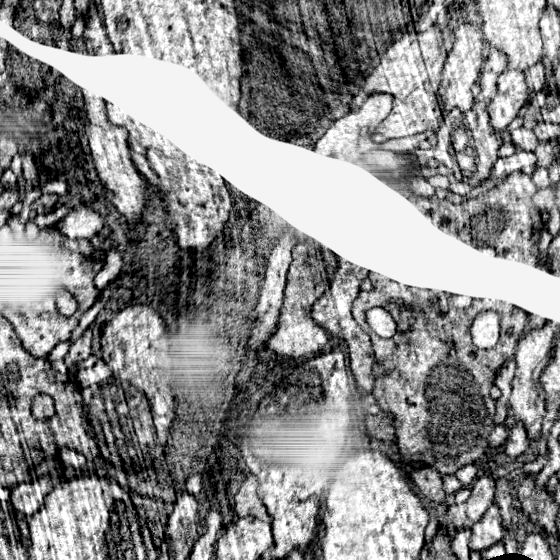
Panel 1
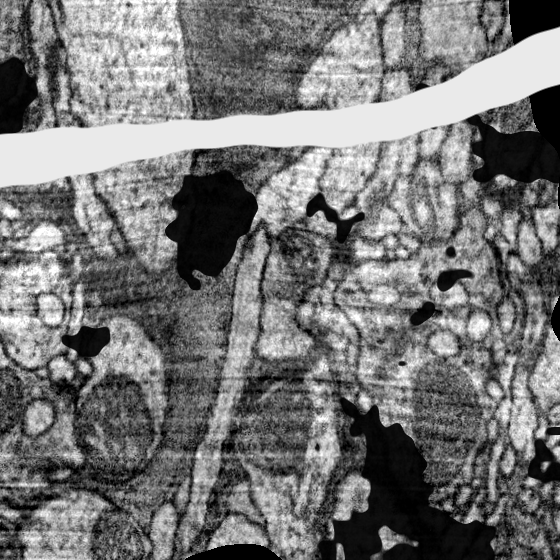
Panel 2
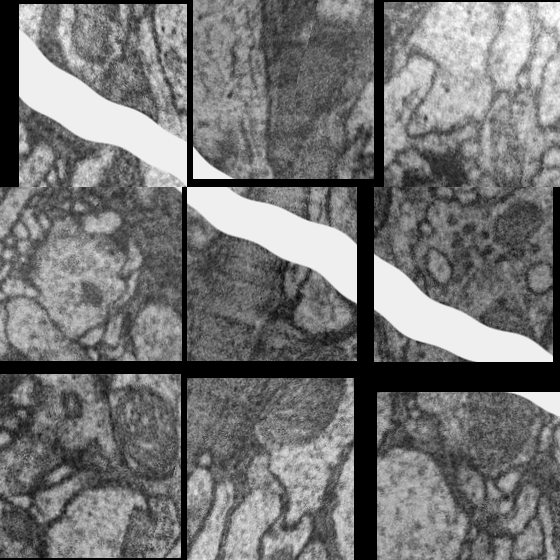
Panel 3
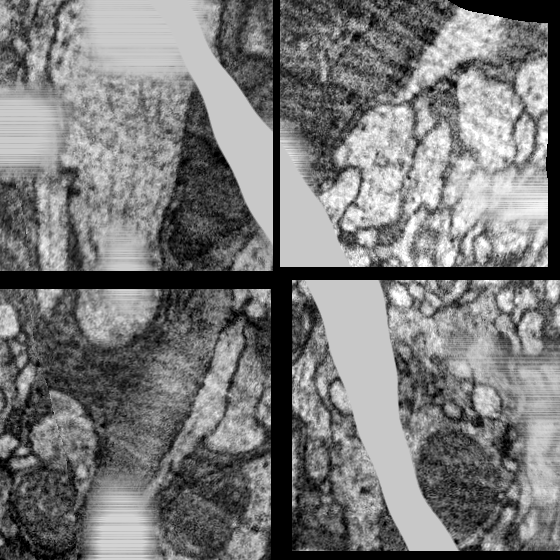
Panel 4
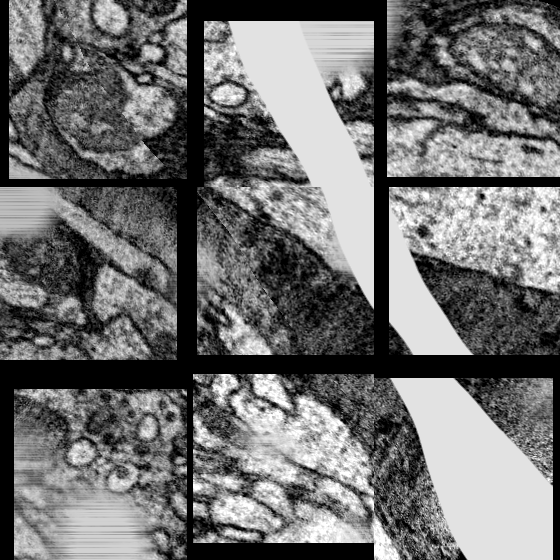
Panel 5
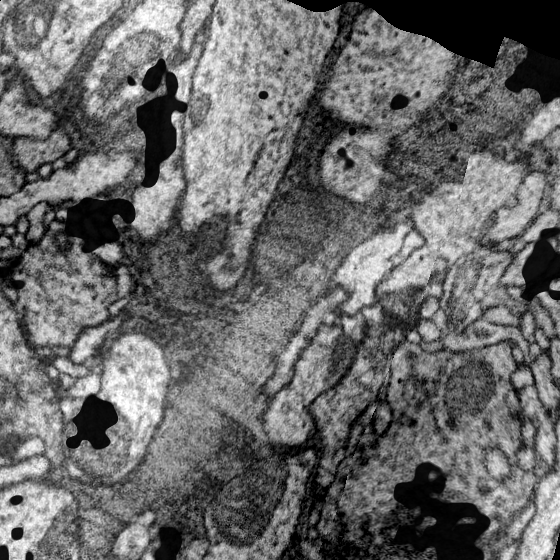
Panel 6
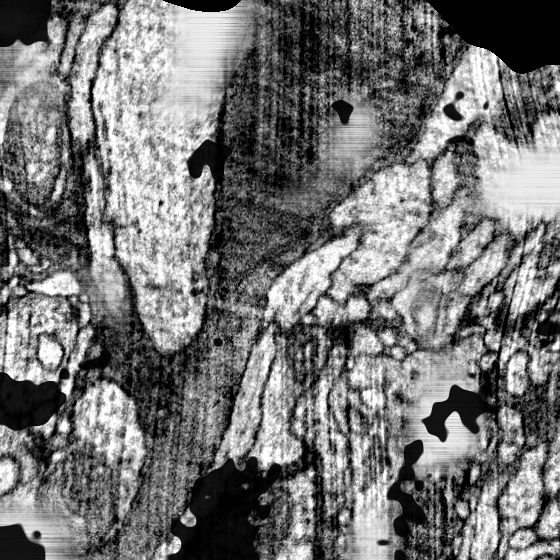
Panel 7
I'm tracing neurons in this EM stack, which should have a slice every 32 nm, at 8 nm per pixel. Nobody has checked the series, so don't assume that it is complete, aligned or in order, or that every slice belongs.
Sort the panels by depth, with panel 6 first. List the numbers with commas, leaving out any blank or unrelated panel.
6, 3, 1, 4, 7, 2, 5

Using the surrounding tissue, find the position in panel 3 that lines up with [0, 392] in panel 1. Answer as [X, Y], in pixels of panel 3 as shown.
[33, 385]

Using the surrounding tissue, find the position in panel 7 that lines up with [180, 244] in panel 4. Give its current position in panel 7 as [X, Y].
[223, 271]

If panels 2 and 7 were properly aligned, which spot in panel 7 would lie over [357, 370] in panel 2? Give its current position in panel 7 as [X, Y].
[340, 484]

